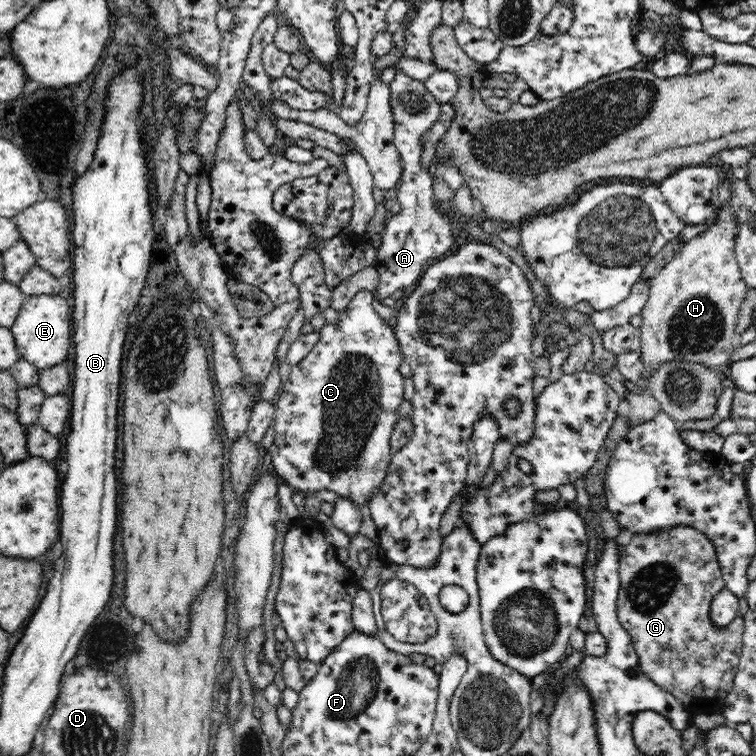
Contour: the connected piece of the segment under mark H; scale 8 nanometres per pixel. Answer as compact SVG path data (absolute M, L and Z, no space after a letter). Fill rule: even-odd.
M730 206L718 209L713 223L684 244L652 279L639 326L641 347L638 353L644 370L640 380L634 382L640 385L640 392L627 391L624 396L628 404L628 415L624 416L626 424L640 424L661 411L661 405L647 388L647 378L662 363L679 360L712 368L727 362L734 352L738 311L748 289L735 257L738 228L738 220Z

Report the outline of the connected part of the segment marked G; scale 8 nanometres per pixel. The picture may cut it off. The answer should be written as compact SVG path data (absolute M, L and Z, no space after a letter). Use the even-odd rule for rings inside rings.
M676 526L652 534L635 534L619 561L621 587L617 598L617 618L628 631L638 653L638 671L660 688L670 691L688 706L698 706L698 714L717 712L732 690L743 646L744 619L736 617L725 628L716 628L710 619L711 602L726 586L713 543L692 526Z

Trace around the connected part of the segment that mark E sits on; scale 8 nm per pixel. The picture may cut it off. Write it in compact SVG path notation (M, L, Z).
M40 294L40 296L26 298L18 313L18 318L10 328L20 358L26 359L38 370L64 363L68 358L68 350L70 350L73 336L71 316L72 308L64 295Z

